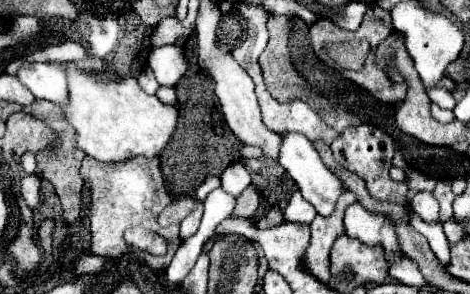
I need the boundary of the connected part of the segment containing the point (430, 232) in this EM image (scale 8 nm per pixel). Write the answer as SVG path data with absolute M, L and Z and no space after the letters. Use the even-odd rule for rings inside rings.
M410 213L410 225L428 239L430 249L434 251L438 261L448 265L448 261L450 261L450 247L448 247L448 239L446 239L446 235L442 231L442 223L424 223L420 219L420 215Z

